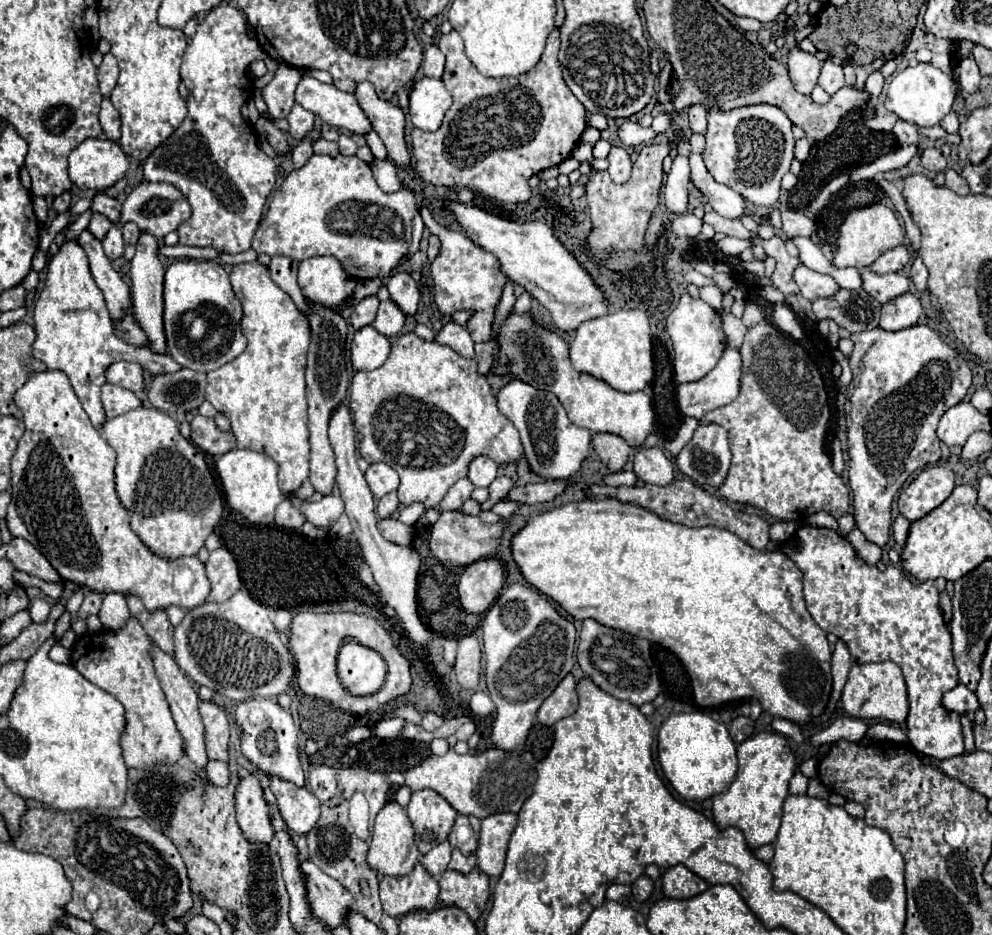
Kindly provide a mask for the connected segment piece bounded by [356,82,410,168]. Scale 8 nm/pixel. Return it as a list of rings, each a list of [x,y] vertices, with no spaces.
[[[368,82],[358,84],[356,98],[364,114],[370,118],[372,128],[382,138],[388,158],[400,168],[410,168],[410,154],[404,140],[404,112],[400,106],[380,100]]]

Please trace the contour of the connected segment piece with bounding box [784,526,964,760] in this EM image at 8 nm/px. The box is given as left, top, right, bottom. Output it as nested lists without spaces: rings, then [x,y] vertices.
[[[802,526],[796,540],[798,544],[784,552],[804,574],[806,608],[814,622],[846,642],[858,664],[892,660],[902,668],[910,702],[906,720],[910,746],[938,760],[964,754],[960,716],[942,708],[942,694],[958,684],[958,672],[934,580],[912,582],[898,566],[888,566],[884,572],[866,566],[836,530]]]

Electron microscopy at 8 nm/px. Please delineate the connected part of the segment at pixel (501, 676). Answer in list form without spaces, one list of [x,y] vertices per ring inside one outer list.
[[[528,584],[506,586],[482,618],[486,686],[496,704],[492,742],[496,748],[514,750],[524,744],[540,704],[574,664],[576,630],[560,616],[546,596]]]

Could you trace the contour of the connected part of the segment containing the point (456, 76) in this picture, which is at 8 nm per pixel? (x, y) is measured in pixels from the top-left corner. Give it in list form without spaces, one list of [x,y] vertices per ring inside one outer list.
[[[456,30],[442,34],[438,40],[440,50],[446,50],[446,70],[442,82],[454,98],[454,104],[444,116],[442,126],[436,132],[422,132],[414,128],[412,132],[412,152],[416,158],[416,172],[424,182],[446,188],[474,188],[500,202],[526,202],[530,198],[528,178],[544,168],[560,164],[570,156],[572,148],[578,144],[584,132],[586,108],[576,100],[562,78],[558,64],[560,38],[558,30],[548,36],[544,54],[540,62],[526,74],[514,78],[486,78],[464,54],[464,42]]]

